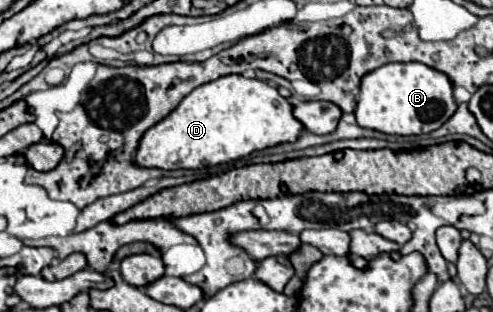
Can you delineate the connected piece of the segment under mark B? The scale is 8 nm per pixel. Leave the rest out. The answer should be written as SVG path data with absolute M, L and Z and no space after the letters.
M388 62L360 80L360 94L356 98L356 124L384 134L428 134L444 124L456 110L452 98L452 82L446 74L432 70L420 62Z

